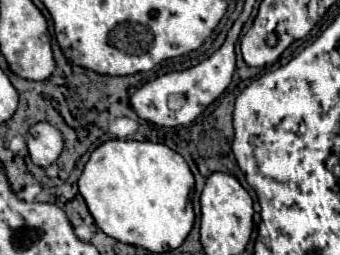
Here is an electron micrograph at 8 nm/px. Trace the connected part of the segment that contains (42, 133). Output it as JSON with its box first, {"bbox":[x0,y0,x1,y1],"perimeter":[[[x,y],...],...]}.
{"bbox":[28,123,62,167],"perimeter":[[[36,123],[28,131],[28,151],[34,165],[48,167],[62,153],[62,133],[50,123]]]}

